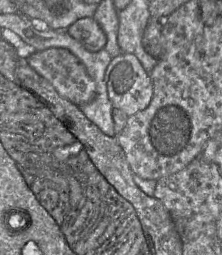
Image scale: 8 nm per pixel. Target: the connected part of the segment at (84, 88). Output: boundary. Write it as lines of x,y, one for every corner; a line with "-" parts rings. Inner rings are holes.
49,48
33,52
28,64
45,78
60,96
76,104
85,105
96,96
96,85
85,65
64,48

